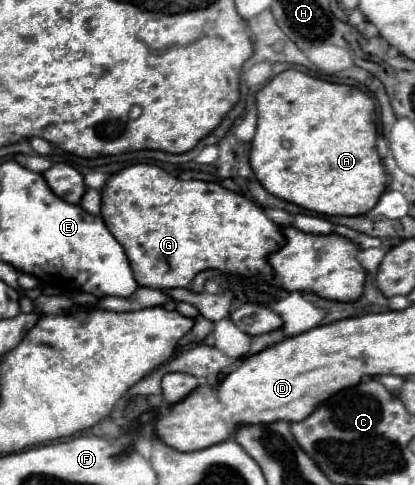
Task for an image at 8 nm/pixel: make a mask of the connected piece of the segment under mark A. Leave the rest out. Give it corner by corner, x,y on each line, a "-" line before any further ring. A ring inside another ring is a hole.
289,69
273,77
257,93
257,115
257,133
251,141
251,167
271,195
321,215
353,217
365,215
375,207
387,189
387,173
375,147
375,105
365,91

